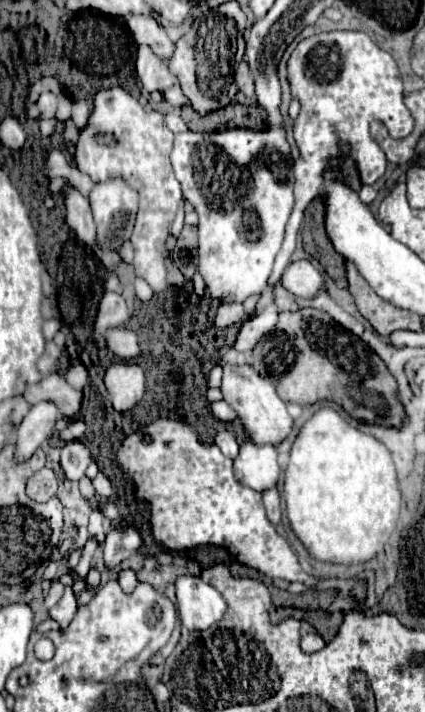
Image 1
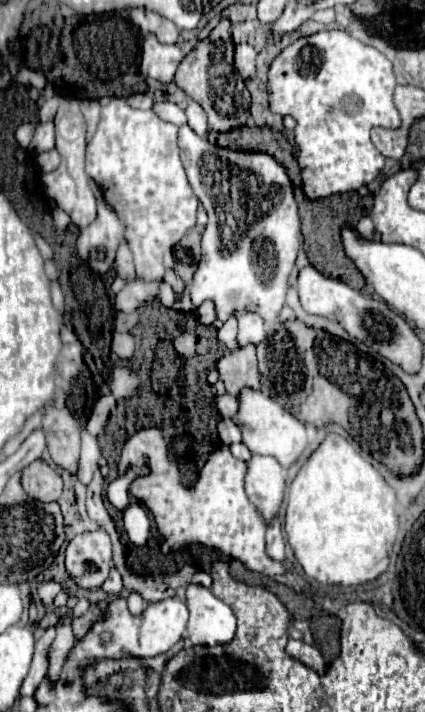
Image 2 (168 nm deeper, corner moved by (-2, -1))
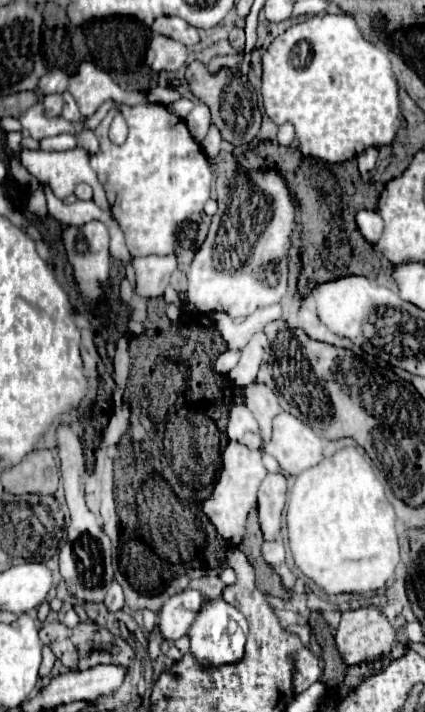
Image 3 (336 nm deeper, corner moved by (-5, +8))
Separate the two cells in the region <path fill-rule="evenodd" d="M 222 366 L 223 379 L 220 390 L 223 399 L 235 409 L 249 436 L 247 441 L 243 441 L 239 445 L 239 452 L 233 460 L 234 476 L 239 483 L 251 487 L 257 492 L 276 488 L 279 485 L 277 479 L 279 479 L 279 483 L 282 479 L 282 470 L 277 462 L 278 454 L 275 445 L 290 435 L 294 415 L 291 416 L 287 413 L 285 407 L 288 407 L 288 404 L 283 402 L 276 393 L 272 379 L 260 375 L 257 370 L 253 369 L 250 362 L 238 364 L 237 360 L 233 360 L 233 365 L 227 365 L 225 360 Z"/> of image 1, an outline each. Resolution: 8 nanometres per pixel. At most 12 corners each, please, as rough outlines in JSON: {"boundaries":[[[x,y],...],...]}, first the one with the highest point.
{"boundaries":[[[222,363],[221,393],[258,445],[288,438],[294,415],[252,364]],[[251,438],[232,466],[239,483],[262,492],[282,470],[273,444]]]}

